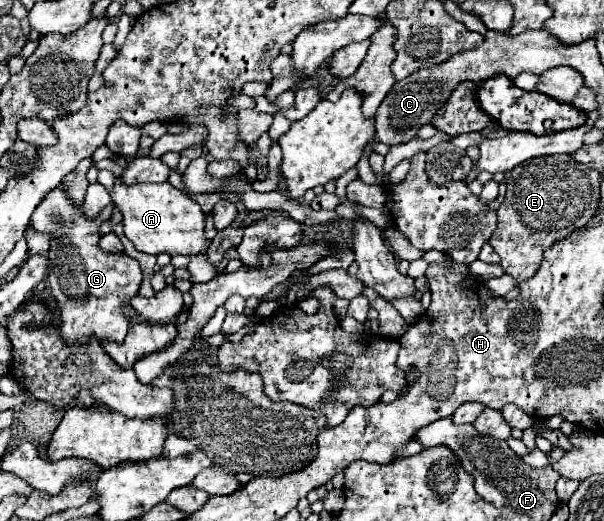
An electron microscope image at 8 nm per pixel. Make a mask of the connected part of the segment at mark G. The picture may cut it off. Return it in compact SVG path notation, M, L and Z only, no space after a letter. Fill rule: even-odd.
M63 186L51 190L35 208L31 226L37 232L49 234L49 288L61 312L61 334L69 342L85 340L93 334L99 340L123 342L129 330L125 304L139 294L143 272L135 258L127 254L109 254L99 248L103 236L101 224L113 214L113 204L105 206L95 218L89 218L83 206L75 204Z

